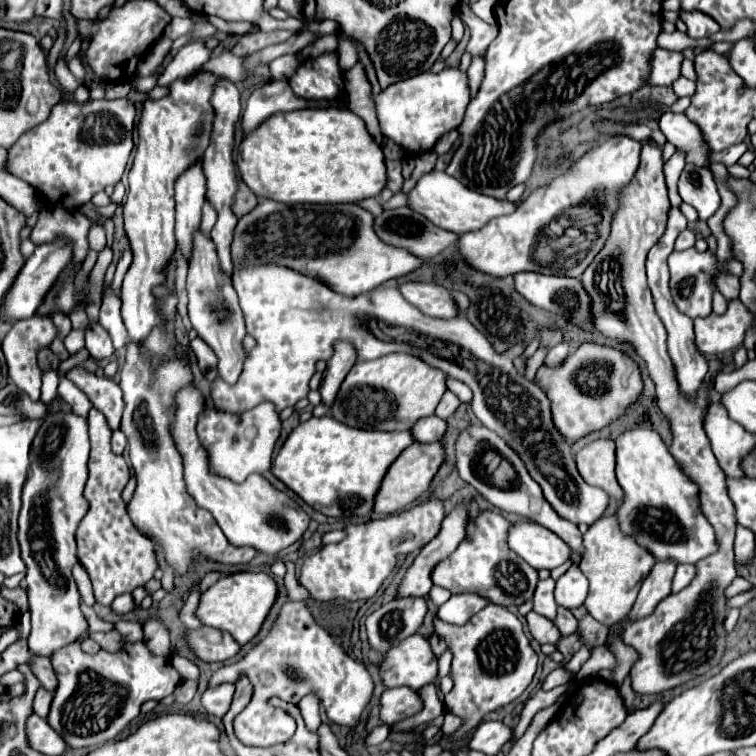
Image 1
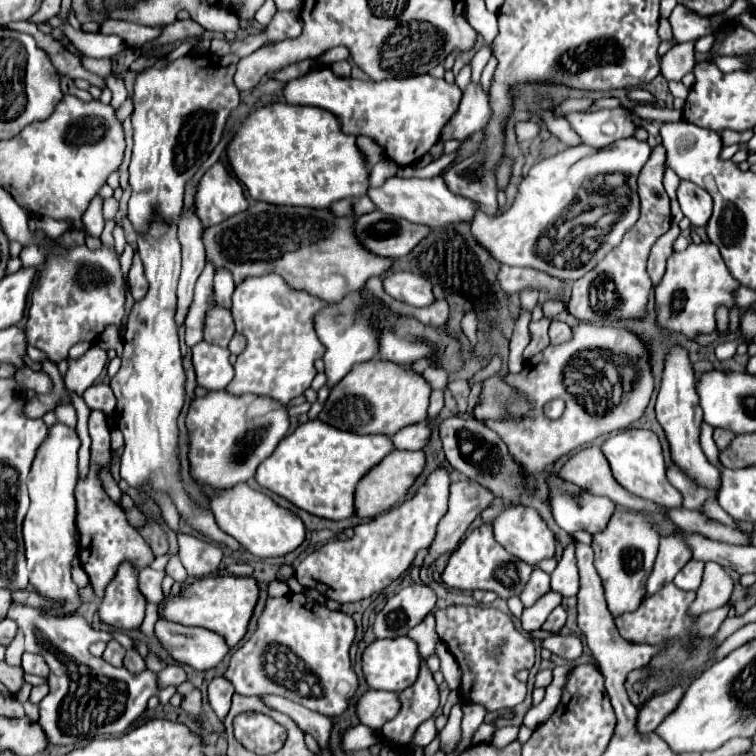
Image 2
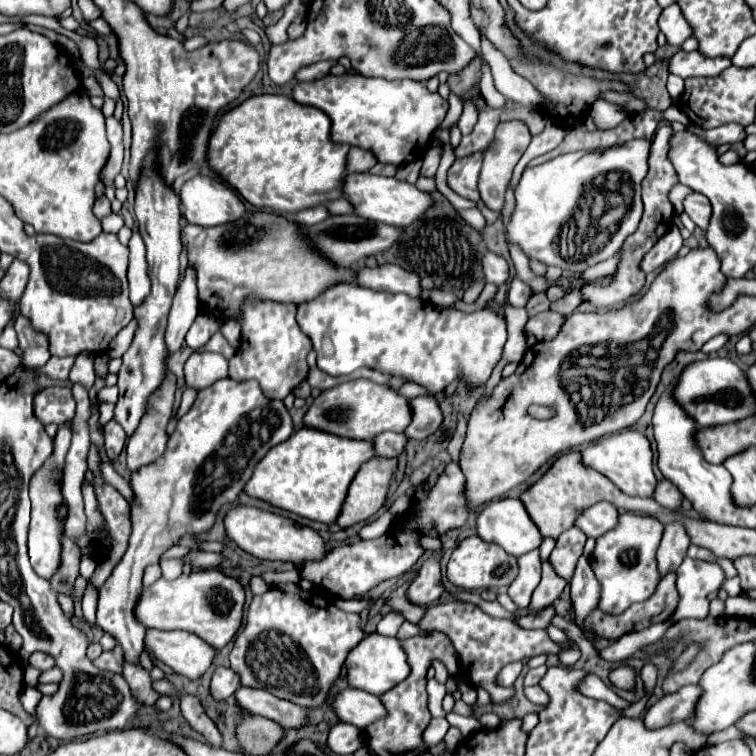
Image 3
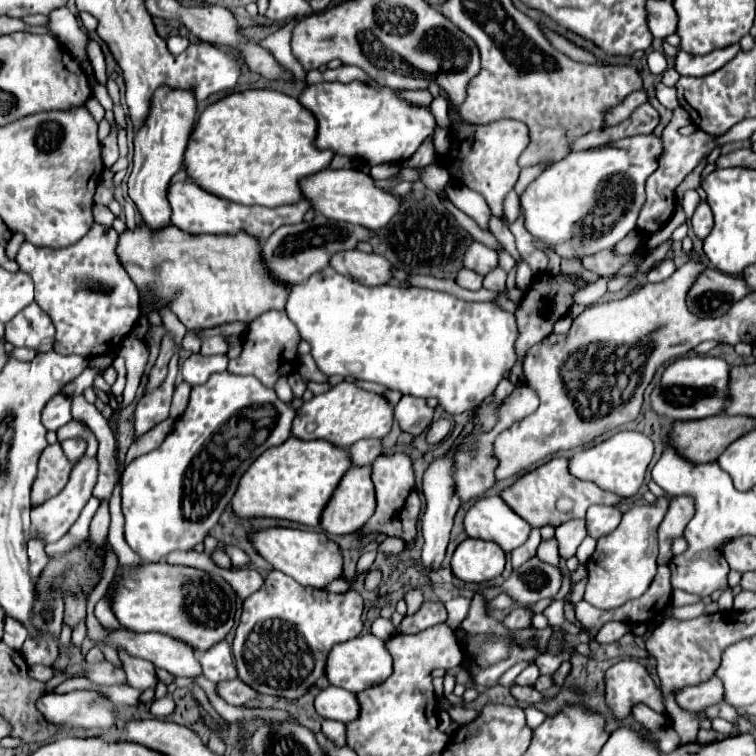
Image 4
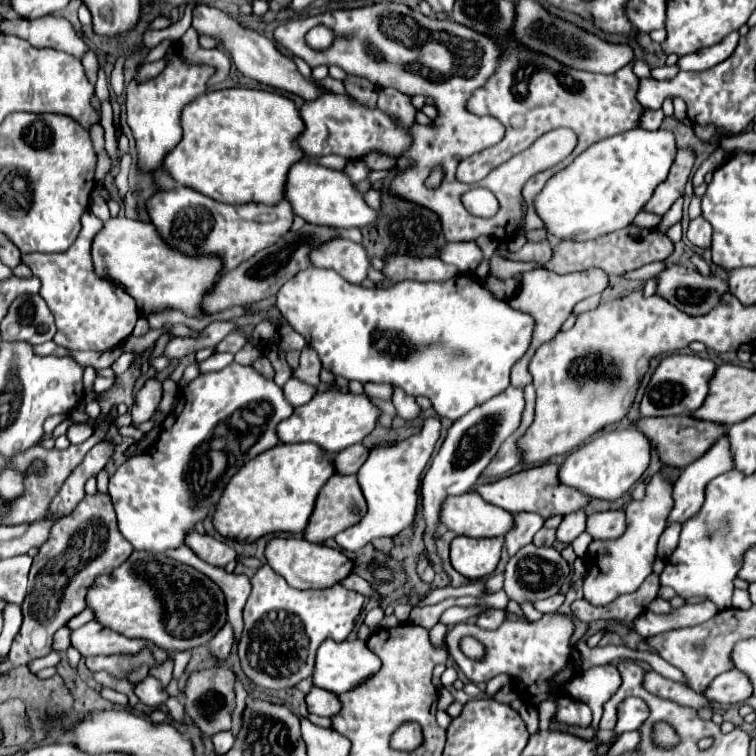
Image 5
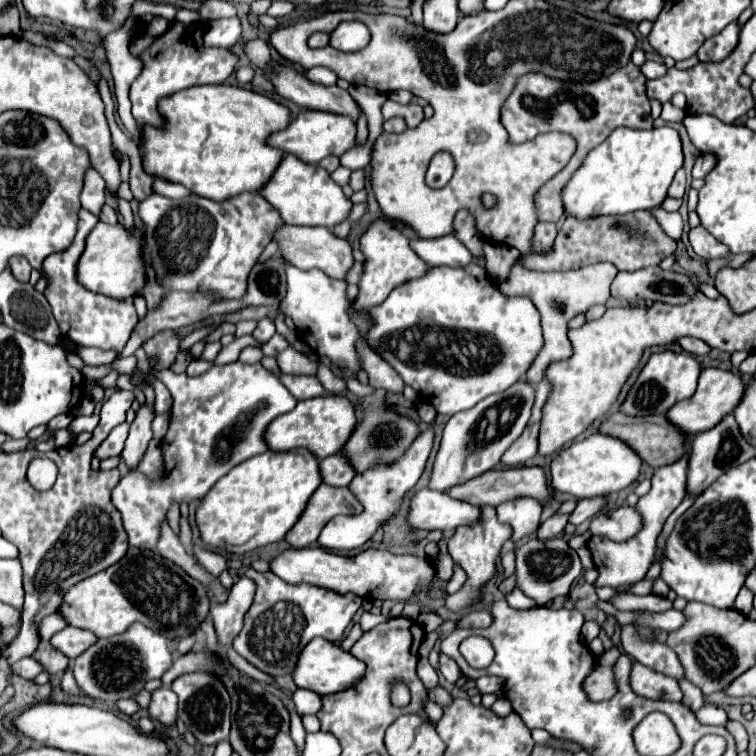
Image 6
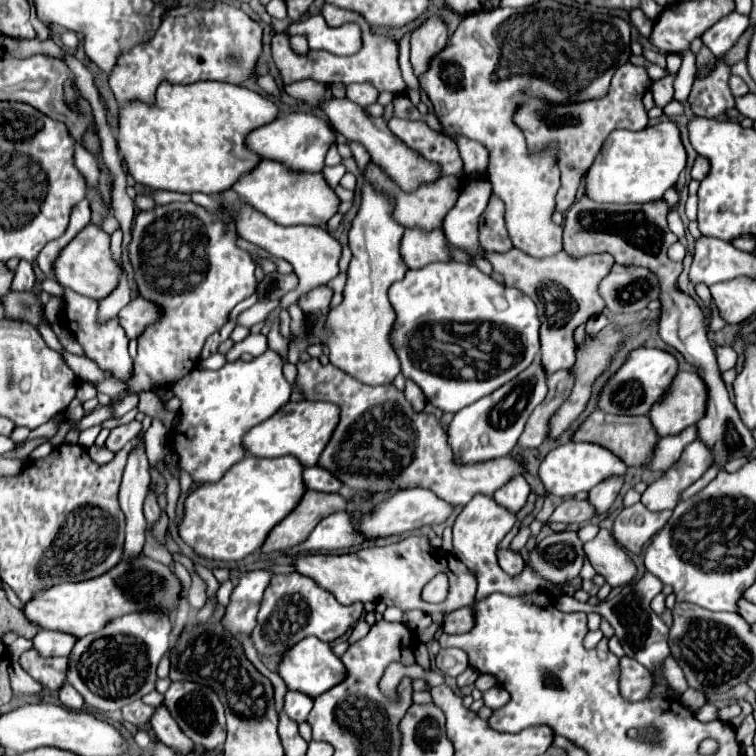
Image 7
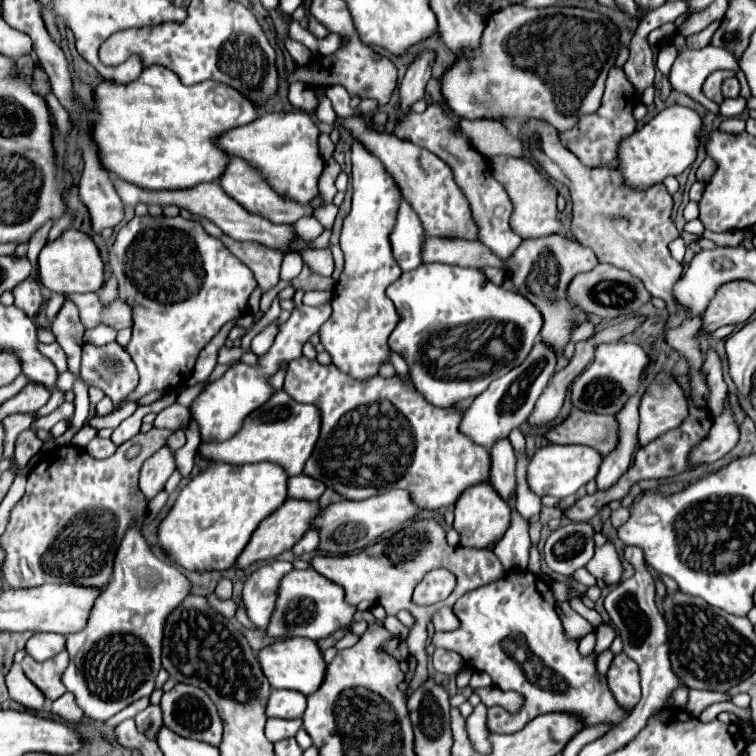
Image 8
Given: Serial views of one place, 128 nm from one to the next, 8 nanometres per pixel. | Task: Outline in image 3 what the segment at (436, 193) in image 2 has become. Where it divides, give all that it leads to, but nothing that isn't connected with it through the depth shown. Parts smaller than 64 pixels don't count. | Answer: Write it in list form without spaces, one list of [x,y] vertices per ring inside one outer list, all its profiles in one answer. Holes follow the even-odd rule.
[[[346,174],[346,180],[342,180],[342,192],[346,200],[352,204],[352,214],[372,220],[372,222],[382,222],[390,226],[406,226],[418,220],[426,208],[434,204],[432,196],[428,192],[420,192],[414,184],[396,180],[396,178],[386,178],[386,176],[372,176],[372,174]]]

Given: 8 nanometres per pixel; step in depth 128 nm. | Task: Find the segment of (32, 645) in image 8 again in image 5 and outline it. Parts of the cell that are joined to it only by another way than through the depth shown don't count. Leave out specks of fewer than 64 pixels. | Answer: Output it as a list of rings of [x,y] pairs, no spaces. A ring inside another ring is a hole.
[[[88,622],[70,634],[70,646],[74,646],[82,656],[114,654],[114,652],[138,652],[148,640],[130,640],[126,636],[116,636],[98,622]]]

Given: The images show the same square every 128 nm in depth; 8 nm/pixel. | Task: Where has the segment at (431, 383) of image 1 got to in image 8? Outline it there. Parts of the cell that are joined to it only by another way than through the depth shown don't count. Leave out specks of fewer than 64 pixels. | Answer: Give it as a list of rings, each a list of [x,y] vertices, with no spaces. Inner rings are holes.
[[[276,390],[260,408],[250,412],[242,428],[224,442],[202,442],[198,454],[210,462],[226,464],[252,464],[252,462],[274,462],[284,468],[288,476],[302,474],[302,464],[310,458],[318,440],[318,408],[312,404],[298,404],[286,396],[284,390]]]

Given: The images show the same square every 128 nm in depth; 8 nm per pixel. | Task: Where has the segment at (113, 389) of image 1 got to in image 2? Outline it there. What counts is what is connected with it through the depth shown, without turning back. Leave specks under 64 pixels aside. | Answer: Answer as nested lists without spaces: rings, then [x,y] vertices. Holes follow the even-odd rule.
[[[94,384],[84,392],[84,402],[88,404],[90,410],[102,410],[106,416],[114,414],[116,408],[116,398],[110,388],[110,384]]]

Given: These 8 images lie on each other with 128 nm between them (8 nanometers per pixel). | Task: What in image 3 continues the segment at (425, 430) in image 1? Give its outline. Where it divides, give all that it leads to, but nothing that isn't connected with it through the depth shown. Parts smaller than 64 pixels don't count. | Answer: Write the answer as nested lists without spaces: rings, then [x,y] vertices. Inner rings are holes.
[[[384,432],[380,436],[376,436],[372,440],[372,448],[376,456],[382,458],[394,458],[400,454],[400,450],[404,450],[408,438],[404,434],[394,434],[394,432]]]

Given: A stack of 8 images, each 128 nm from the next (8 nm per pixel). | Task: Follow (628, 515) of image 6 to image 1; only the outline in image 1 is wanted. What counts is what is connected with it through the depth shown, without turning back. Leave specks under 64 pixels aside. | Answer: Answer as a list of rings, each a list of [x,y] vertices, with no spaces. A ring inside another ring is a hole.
[[[278,266],[234,268],[232,284],[238,292],[246,332],[256,340],[256,346],[248,352],[244,370],[234,386],[220,380],[212,382],[210,398],[214,406],[234,414],[266,400],[274,402],[278,412],[294,406],[308,396],[308,382],[316,372],[316,362],[332,356],[334,340],[354,342],[358,358],[362,360],[376,360],[392,352],[412,354],[472,388],[472,410],[476,418],[522,454],[530,476],[540,484],[544,498],[558,516],[572,524],[584,522],[592,526],[606,512],[608,494],[586,484],[578,474],[570,444],[562,440],[550,420],[550,402],[542,388],[520,376],[508,352],[494,352],[486,338],[464,316],[450,320],[430,318],[408,304],[396,288],[386,286],[354,298],[338,296],[330,292],[326,284],[318,284],[318,280],[310,276],[300,276],[298,272]]]

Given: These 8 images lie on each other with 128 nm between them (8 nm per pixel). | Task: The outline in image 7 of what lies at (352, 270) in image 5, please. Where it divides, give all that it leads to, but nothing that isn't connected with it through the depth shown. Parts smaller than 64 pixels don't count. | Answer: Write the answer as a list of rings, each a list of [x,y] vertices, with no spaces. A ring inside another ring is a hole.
[[[226,190],[218,198],[220,198],[222,208],[226,208],[230,212],[230,216],[234,218],[234,226],[236,226],[238,236],[242,236],[244,240],[248,240],[250,244],[256,244],[258,248],[266,250],[268,254],[290,262],[292,268],[294,268],[294,272],[298,274],[300,286],[296,290],[288,292],[282,298],[280,308],[288,308],[290,304],[294,304],[302,294],[306,294],[316,284],[326,284],[334,276],[338,276],[340,244],[338,244],[338,240],[334,236],[326,234],[324,228],[318,228],[318,226],[278,226],[268,216],[264,216],[262,212],[250,208],[250,204],[246,204],[244,200],[240,200],[234,190]]]

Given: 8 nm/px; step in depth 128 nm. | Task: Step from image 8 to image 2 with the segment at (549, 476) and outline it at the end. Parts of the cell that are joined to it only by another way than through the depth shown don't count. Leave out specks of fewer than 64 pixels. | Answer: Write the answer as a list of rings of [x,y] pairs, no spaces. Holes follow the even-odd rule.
[[[630,428],[630,430],[624,430],[624,432],[618,432],[618,434],[610,436],[600,446],[600,450],[610,464],[612,476],[616,478],[616,482],[622,488],[626,488],[628,492],[632,492],[632,494],[636,494],[644,500],[662,504],[666,508],[682,506],[682,496],[678,496],[678,490],[672,488],[672,484],[666,480],[664,456],[662,456],[662,448],[660,448],[660,442],[658,442],[654,432]]]

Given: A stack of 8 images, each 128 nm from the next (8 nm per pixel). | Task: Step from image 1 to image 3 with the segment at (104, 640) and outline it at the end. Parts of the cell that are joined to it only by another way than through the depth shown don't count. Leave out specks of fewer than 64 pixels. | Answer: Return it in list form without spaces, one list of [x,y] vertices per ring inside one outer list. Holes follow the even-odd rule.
[[[114,646],[112,650],[104,652],[98,660],[96,660],[96,668],[100,670],[108,670],[108,672],[116,672],[116,674],[122,674],[122,648]]]

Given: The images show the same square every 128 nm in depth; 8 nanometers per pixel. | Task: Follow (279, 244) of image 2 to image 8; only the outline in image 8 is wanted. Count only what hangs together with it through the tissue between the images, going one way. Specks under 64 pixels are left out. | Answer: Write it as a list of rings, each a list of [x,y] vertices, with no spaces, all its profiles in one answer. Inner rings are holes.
[[[66,230],[58,240],[48,242],[38,256],[36,280],[50,292],[76,294],[76,292],[98,292],[104,284],[104,264],[92,238],[80,230]]]

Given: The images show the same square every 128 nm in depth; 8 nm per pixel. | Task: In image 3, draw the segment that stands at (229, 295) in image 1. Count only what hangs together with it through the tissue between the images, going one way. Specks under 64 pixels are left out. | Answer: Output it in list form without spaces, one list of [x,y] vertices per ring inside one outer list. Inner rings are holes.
[[[216,332],[216,334],[208,340],[208,344],[200,348],[200,352],[220,352],[222,356],[226,356],[226,340],[224,340],[224,336],[222,336],[220,332]]]

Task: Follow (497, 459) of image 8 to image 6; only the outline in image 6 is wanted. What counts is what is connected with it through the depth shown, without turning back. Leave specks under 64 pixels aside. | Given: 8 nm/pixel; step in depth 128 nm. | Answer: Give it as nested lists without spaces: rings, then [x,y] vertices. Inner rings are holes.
[[[528,496],[502,502],[496,506],[496,510],[498,510],[498,520],[512,526],[512,530],[514,530],[512,540],[514,542],[520,540],[522,536],[536,532],[536,528],[540,524],[542,506],[538,504],[538,500],[528,498]]]

